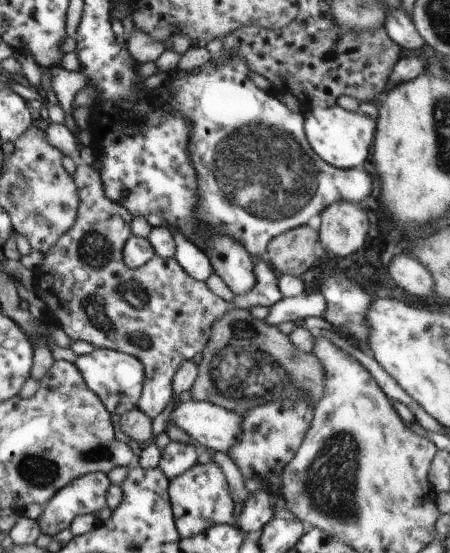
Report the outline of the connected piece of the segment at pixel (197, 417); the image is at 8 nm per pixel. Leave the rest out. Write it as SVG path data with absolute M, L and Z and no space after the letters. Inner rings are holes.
M191 399L174 408L169 422L200 445L226 453L238 443L243 418L223 406Z

